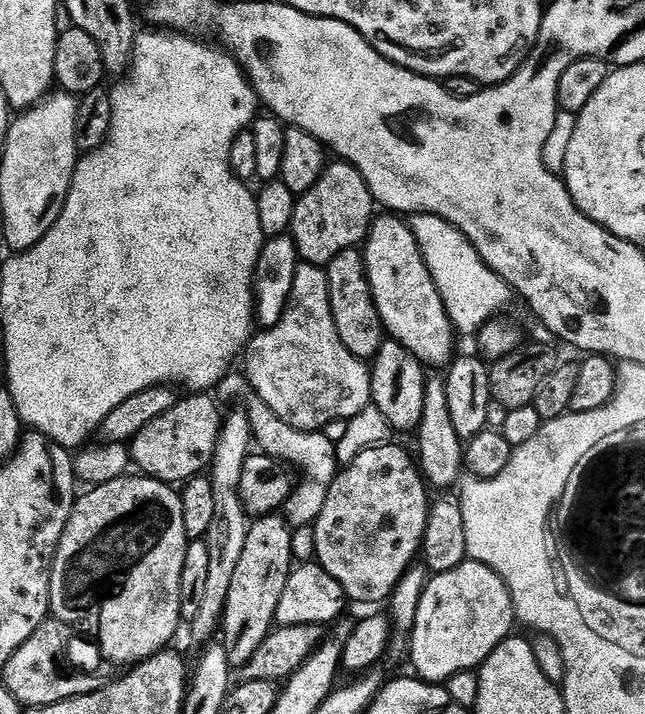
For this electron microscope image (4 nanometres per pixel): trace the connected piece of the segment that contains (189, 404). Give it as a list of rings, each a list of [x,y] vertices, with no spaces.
[[[188,394],[188,397],[177,399],[175,406],[170,410],[166,410],[166,414],[162,414],[162,418],[154,418],[154,422],[150,422],[150,426],[146,426],[138,433],[133,440],[130,441],[130,460],[133,465],[140,467],[137,468],[143,475],[151,476],[153,480],[160,480],[163,484],[170,484],[173,486],[183,485],[185,482],[192,479],[193,476],[199,476],[211,465],[212,455],[216,452],[216,443],[220,437],[220,426],[222,423],[222,408],[219,403],[211,395],[208,394]]]

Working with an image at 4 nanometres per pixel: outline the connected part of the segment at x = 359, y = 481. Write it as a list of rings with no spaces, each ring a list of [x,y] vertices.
[[[396,442],[362,450],[343,470],[337,472],[329,493],[326,494],[326,504],[322,507],[321,516],[314,523],[315,559],[321,568],[328,571],[330,578],[339,582],[349,601],[383,605],[408,568],[413,565],[421,551],[427,526],[430,507],[427,490],[429,491],[413,457],[411,460],[407,452],[399,448]]]

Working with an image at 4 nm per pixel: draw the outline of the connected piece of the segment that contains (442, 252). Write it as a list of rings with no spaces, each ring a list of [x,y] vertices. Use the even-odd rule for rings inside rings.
[[[413,215],[410,227],[418,246],[422,250],[422,258],[434,278],[444,303],[446,314],[450,318],[453,329],[457,333],[479,333],[511,300],[514,293],[506,281],[501,280],[490,266],[474,250],[474,246],[454,226],[450,226],[437,216]]]

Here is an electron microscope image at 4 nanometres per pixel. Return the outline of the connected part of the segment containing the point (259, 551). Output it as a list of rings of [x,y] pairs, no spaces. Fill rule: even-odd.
[[[283,515],[262,516],[251,521],[246,534],[242,559],[234,573],[230,594],[224,607],[222,643],[232,666],[242,666],[254,658],[254,650],[262,646],[268,633],[273,631],[278,602],[286,590],[288,575],[294,567],[292,558],[292,533]]]

